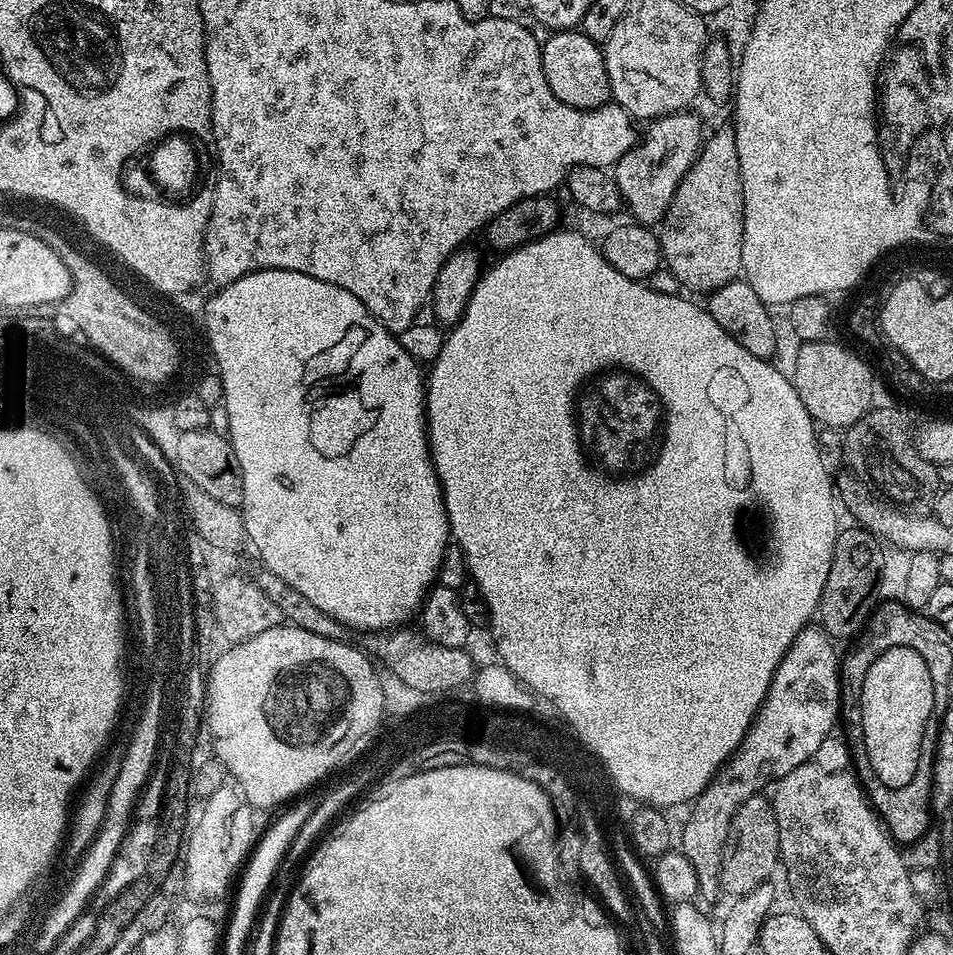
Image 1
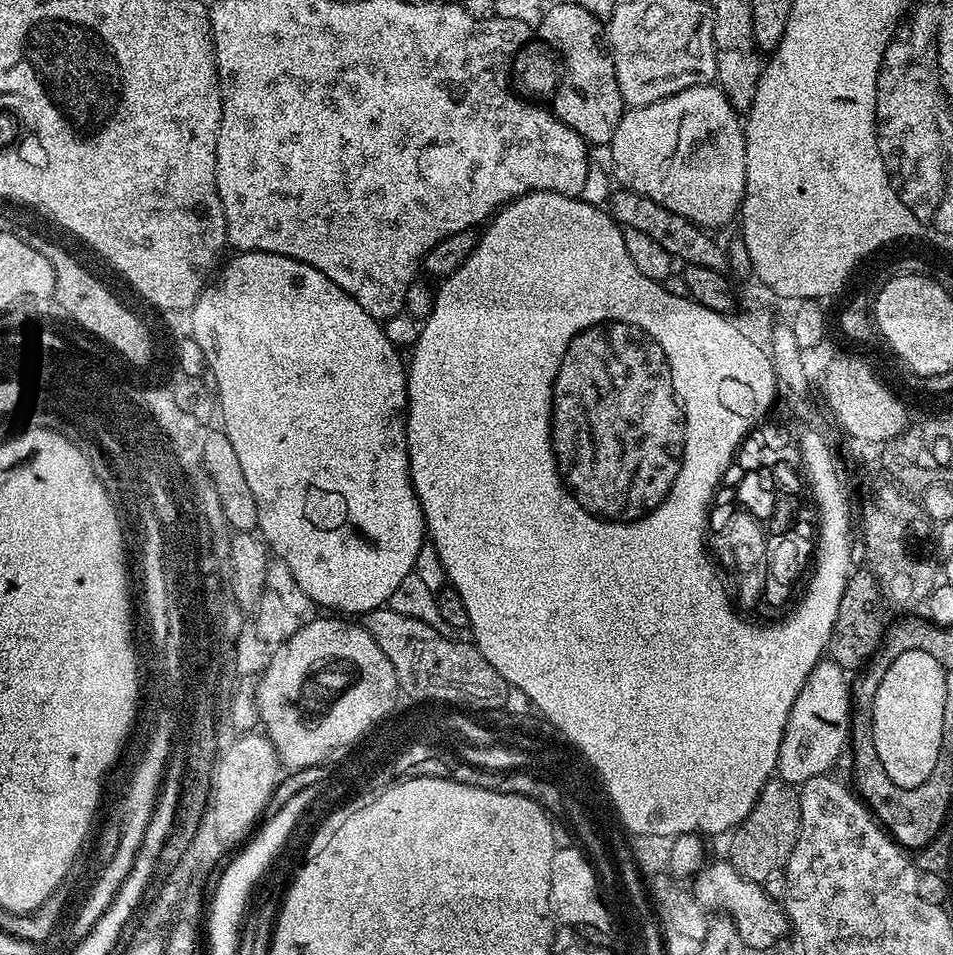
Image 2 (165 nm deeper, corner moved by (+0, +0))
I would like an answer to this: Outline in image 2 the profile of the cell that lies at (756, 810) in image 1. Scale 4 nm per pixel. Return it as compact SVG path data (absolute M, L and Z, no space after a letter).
M770 778L766 786L758 794L754 806L741 824L736 825L731 833L732 845L726 853L727 859L740 876L748 880L765 882L776 873L783 873L790 854L794 850L794 842L798 838L800 825L800 797L793 785L785 780Z

